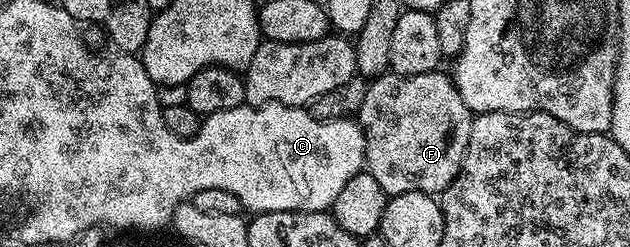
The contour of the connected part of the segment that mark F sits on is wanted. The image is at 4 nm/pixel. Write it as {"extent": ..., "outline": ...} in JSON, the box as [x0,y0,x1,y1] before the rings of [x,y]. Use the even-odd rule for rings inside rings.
{"extent":[359,71,475,198],"outline":[[[390,71],[381,74],[380,77],[374,77],[369,81],[367,96],[363,99],[363,107],[359,114],[359,124],[365,136],[365,169],[373,176],[375,183],[379,183],[379,187],[383,187],[386,198],[403,195],[404,193],[440,195],[453,182],[455,175],[461,169],[475,114],[469,110],[467,103],[463,103],[463,95],[459,95],[457,85],[453,82],[452,76],[448,72],[441,72],[434,71],[432,73],[424,73],[423,75],[399,75],[398,73]]]}

